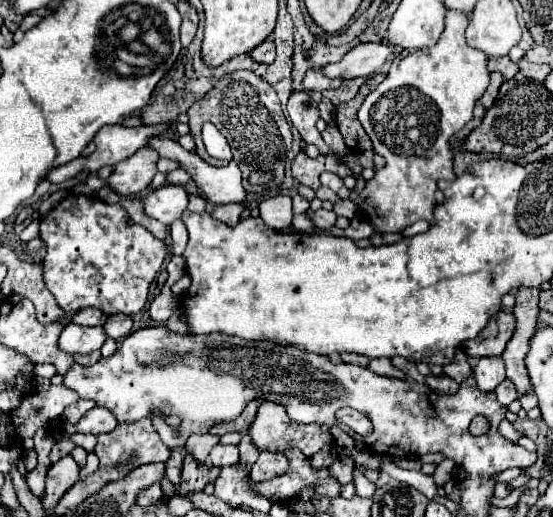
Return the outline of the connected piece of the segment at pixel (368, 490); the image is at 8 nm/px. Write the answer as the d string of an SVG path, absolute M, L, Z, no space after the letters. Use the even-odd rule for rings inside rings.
M354 468L354 482L356 482L356 494L358 496L372 496L374 490L376 490L376 484L368 482L364 478L364 474L358 472L358 468Z

